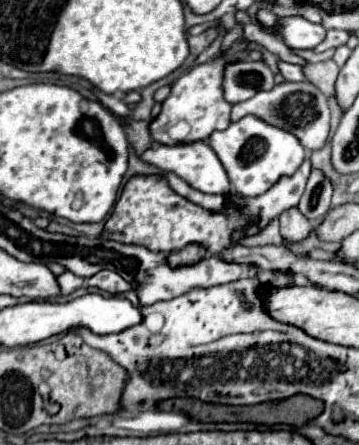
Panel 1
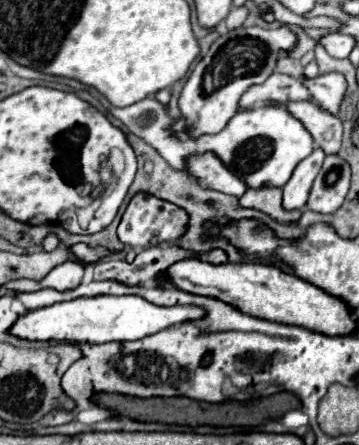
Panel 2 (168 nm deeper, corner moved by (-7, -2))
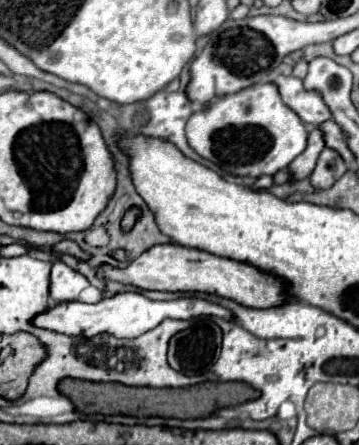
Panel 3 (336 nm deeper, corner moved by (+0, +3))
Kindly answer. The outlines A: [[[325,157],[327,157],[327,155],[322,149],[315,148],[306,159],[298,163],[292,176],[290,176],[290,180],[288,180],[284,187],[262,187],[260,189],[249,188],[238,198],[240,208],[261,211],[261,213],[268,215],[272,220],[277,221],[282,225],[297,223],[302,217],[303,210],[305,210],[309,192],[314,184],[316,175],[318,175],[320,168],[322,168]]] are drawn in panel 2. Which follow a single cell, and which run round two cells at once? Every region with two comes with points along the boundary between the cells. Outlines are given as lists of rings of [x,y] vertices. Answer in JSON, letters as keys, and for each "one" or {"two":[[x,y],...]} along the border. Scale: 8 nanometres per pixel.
{"A":{"two":[[281,187],[281,204],[287,209],[302,210]]}}

